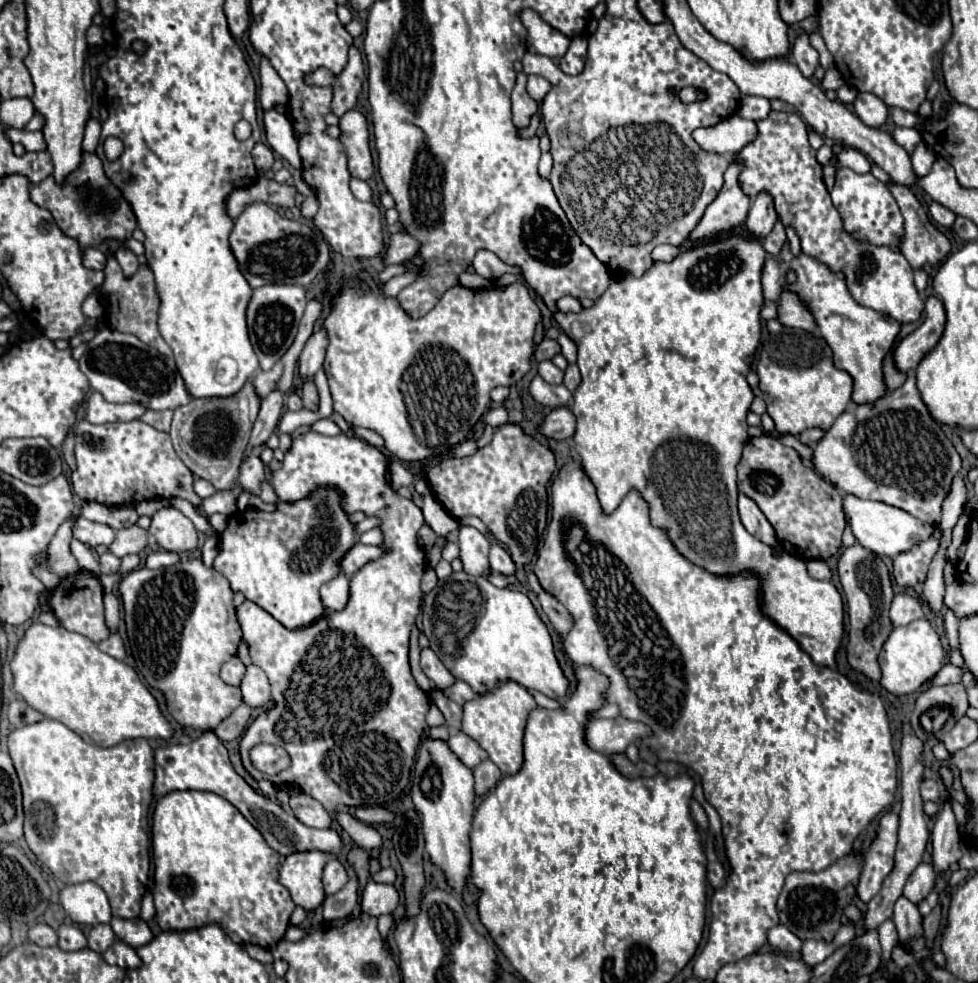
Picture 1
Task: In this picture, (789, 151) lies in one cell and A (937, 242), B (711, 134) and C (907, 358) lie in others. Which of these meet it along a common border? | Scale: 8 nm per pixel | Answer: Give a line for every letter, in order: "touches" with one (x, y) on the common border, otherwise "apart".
A: touches (906, 259)
B: touches (748, 142)
C: touches (924, 307)

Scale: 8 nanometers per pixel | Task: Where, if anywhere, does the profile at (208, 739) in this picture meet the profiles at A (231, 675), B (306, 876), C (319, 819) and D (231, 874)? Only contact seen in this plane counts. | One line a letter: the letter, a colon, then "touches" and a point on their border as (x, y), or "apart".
A: apart
B: touches (307, 851)
C: touches (303, 823)
D: touches (235, 808)

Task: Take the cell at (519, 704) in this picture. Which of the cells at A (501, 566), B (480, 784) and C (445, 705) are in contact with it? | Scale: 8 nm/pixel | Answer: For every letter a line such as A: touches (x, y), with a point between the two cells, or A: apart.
A: apart
B: touches (496, 765)
C: touches (462, 717)

